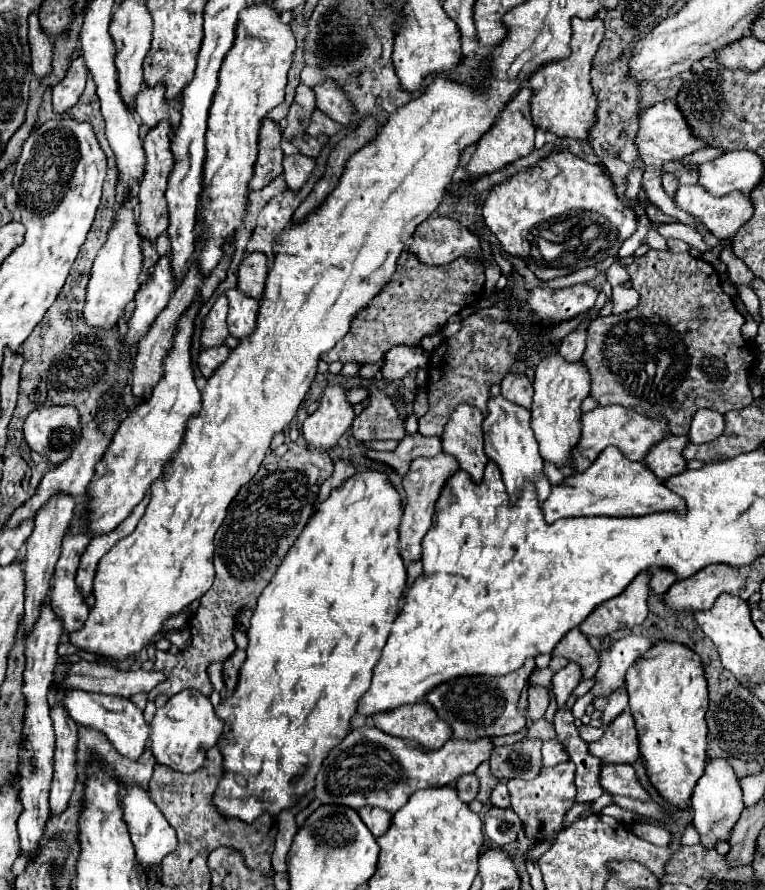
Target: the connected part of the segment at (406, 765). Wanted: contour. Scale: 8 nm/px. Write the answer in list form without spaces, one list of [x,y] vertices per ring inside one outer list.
[[[364,725],[350,731],[324,759],[322,769],[316,775],[314,797],[324,805],[346,805],[360,809],[364,805],[382,807],[396,813],[410,797],[410,793],[424,787],[442,787],[456,783],[458,775],[472,773],[476,767],[490,757],[490,739],[464,741],[450,739],[436,751],[426,751],[414,741],[396,739],[378,731],[376,727]]]

